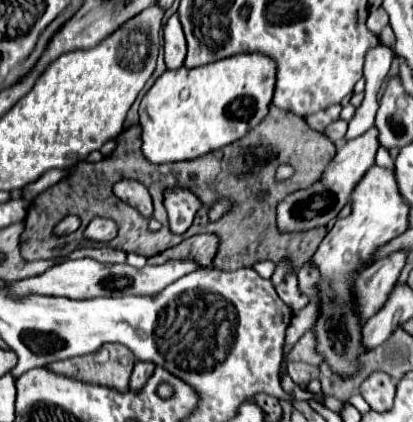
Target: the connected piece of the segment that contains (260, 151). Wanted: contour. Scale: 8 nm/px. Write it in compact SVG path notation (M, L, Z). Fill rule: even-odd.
M270 106L268 116L250 130L244 138L238 142L232 142L220 150L214 150L210 154L200 156L198 160L186 160L186 162L172 162L172 164L148 164L146 158L140 154L140 132L142 128L130 126L116 138L116 148L110 156L106 156L100 162L78 162L72 172L62 178L58 184L48 188L44 194L40 194L28 208L28 214L24 218L24 232L20 236L20 248L22 258L32 260L54 260L54 258L68 258L74 250L86 246L86 238L82 236L82 230L86 224L96 218L104 216L118 224L118 236L106 244L90 242L92 248L108 246L124 252L136 252L142 256L154 256L166 248L176 246L180 240L200 234L200 232L214 232L220 236L220 248L218 248L218 264L220 270L238 270L238 268L250 268L252 264L260 260L272 260L280 262L282 258L290 258L294 268L300 268L306 260L312 258L318 244L322 242L326 230L310 230L308 234L280 234L276 230L276 204L290 192L300 190L304 186L310 186L320 178L324 172L324 166L334 158L336 148L334 144L322 134L314 132L306 126L304 118L296 114L288 114L286 110L280 110L276 106ZM290 162L296 170L294 178L286 182L276 182L274 172L278 164ZM132 178L142 182L154 200L154 218L162 224L158 232L148 230L148 222L128 204L124 204L120 198L114 196L112 186L122 180ZM170 188L188 188L192 194L196 194L202 202L202 208L196 212L196 218L192 226L186 230L186 234L178 236L172 234L168 228L166 208L164 208L164 192ZM258 190L268 190L268 196L264 200L256 198ZM218 198L228 198L232 202L232 208L216 222L208 218L210 204L214 204ZM68 214L74 214L80 218L80 228L68 236L56 236L54 226ZM66 244L78 244L78 248L64 248Z

